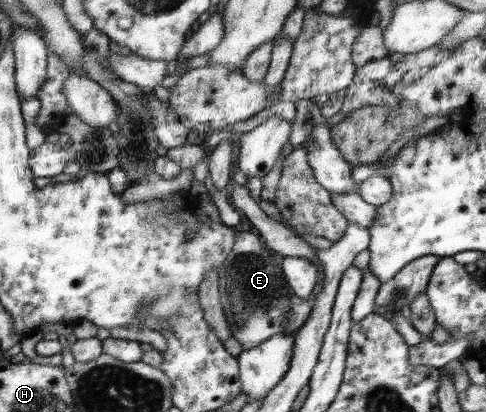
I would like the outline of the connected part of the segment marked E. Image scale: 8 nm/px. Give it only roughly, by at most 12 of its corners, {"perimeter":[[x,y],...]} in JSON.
{"perimeter":[[239,230],[219,267],[220,302],[244,349],[294,334],[312,302],[280,254]]}

